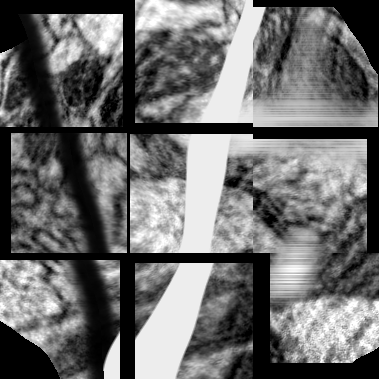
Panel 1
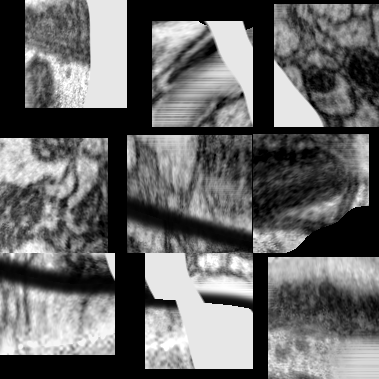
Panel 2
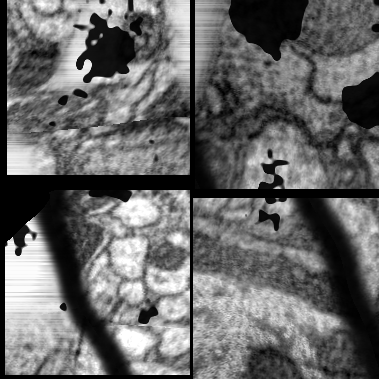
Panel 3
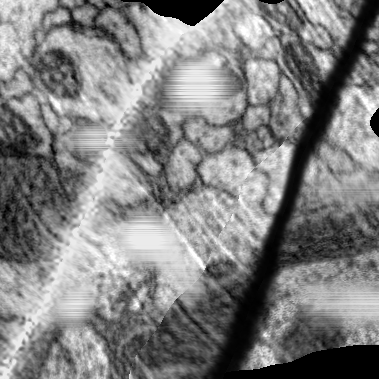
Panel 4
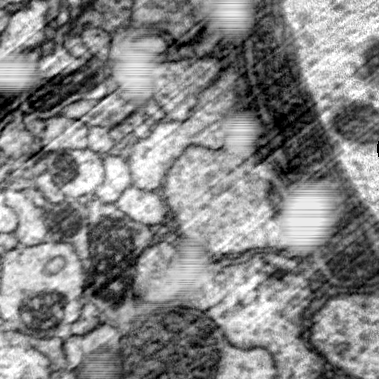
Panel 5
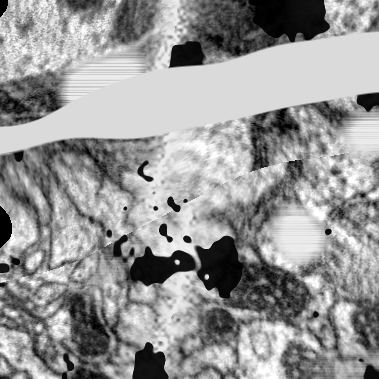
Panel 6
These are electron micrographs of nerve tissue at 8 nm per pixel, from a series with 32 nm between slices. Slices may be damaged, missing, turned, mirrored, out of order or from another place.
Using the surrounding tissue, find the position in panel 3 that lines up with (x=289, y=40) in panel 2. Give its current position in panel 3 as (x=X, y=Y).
(x=149, y=215)

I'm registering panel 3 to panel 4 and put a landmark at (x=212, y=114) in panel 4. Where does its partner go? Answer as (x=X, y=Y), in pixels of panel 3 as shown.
(x=177, y=285)

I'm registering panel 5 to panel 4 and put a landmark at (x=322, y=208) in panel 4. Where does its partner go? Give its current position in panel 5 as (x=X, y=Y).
(x=243, y=58)

